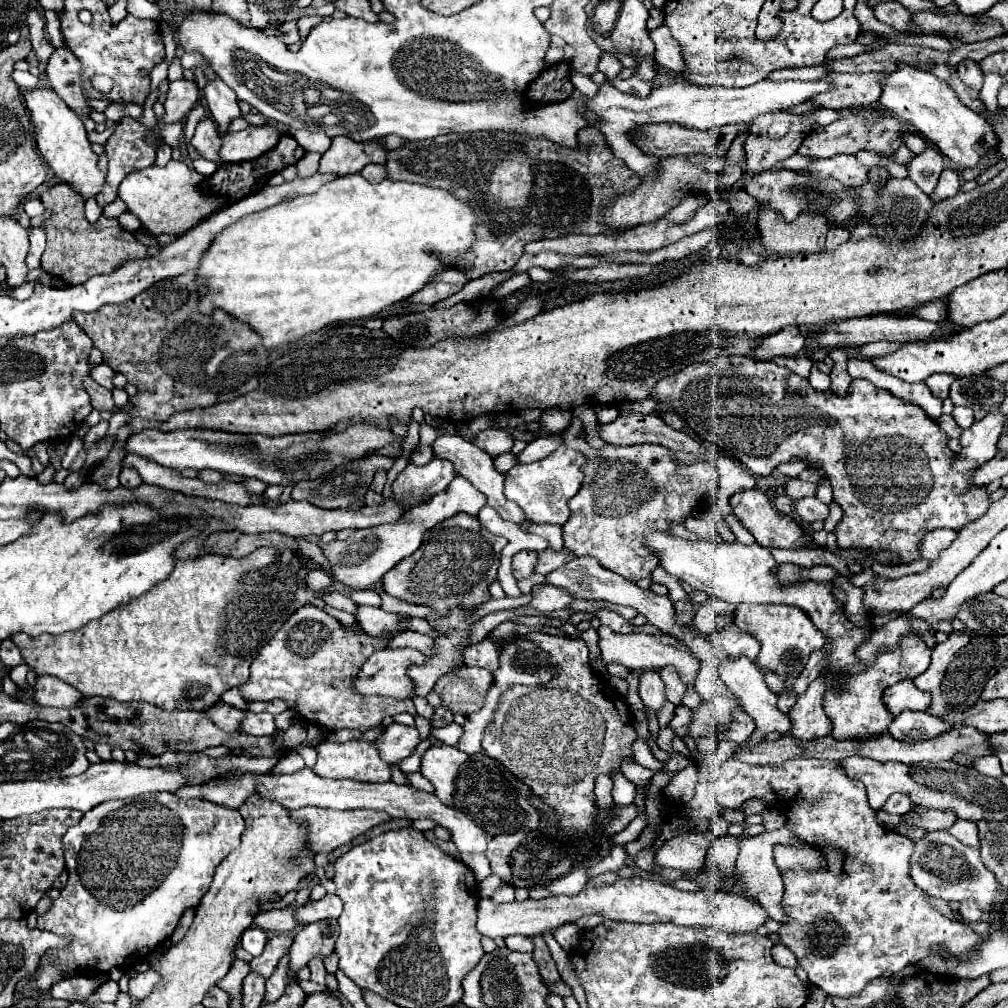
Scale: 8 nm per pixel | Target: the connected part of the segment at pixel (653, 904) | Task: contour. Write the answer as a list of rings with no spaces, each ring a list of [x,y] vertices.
[[[637,877],[629,881],[619,879],[613,885],[601,885],[601,887],[593,887],[591,883],[587,883],[585,889],[575,897],[555,895],[543,901],[527,899],[523,903],[519,901],[495,903],[493,899],[481,897],[477,905],[477,931],[489,939],[497,939],[497,937],[505,939],[509,935],[535,937],[567,921],[577,921],[581,915],[589,915],[589,913],[601,913],[613,921],[633,921],[633,923],[671,921],[689,927],[715,927],[727,933],[753,933],[769,919],[767,911],[757,901],[751,901],[745,895],[727,893],[727,891],[709,891],[709,889],[697,893],[685,893],[673,889],[671,885],[661,885],[655,879]]]

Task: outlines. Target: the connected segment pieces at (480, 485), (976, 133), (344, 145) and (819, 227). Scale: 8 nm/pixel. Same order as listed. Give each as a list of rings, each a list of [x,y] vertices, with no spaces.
[[[441,433],[441,435],[433,441],[431,447],[433,447],[435,457],[449,459],[449,461],[455,465],[455,471],[457,471],[461,477],[469,479],[469,481],[487,497],[487,505],[491,505],[503,519],[509,519],[509,521],[513,521],[513,523],[523,523],[523,521],[527,521],[525,515],[523,515],[523,511],[519,509],[519,505],[515,505],[515,503],[511,503],[511,501],[505,499],[505,495],[503,495],[503,479],[505,479],[505,477],[495,471],[493,459],[491,459],[487,453],[483,453],[479,447],[471,445],[469,441],[463,441],[463,437],[459,437],[459,435],[449,435],[449,433]]]
[[[897,63],[893,75],[883,77],[879,103],[887,113],[911,125],[913,131],[923,135],[943,155],[961,167],[977,165],[979,157],[997,143],[993,127],[981,115],[965,107],[945,81],[937,79],[933,73],[923,73],[923,69],[915,69],[913,65]]]
[[[335,137],[319,161],[319,173],[351,175],[369,163],[385,163],[385,149],[375,141],[355,143],[349,137]]]
[[[761,209],[759,235],[763,247],[773,255],[795,253],[823,253],[825,235],[829,231],[827,217],[823,215],[799,215],[797,221],[787,223],[779,213]]]

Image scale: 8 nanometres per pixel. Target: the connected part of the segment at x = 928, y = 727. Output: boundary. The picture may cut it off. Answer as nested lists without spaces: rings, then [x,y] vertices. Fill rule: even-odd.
[[[903,711],[889,725],[889,733],[891,733],[891,737],[895,737],[899,741],[921,741],[921,739],[927,741],[931,737],[939,737],[949,727],[951,727],[949,723],[945,723],[937,717],[931,717],[927,713]]]

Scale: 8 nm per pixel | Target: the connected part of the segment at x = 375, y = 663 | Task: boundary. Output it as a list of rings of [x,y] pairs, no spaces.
[[[381,649],[375,651],[353,677],[351,687],[359,695],[383,695],[407,699],[411,681],[405,673],[409,665],[423,663],[423,653],[417,649]]]

